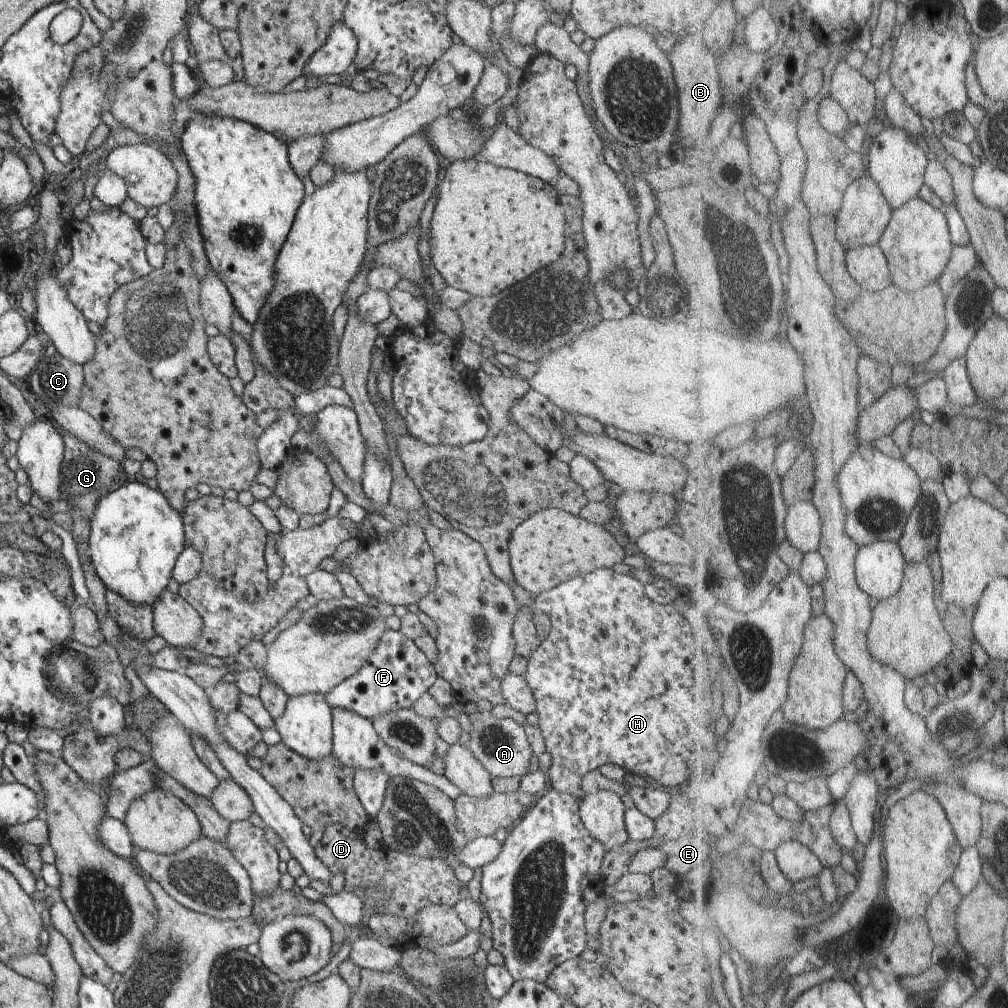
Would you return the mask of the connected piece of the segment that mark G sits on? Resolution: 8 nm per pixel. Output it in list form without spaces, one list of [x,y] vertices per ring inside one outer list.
[[[70,433],[64,434],[63,441],[65,451],[59,488],[61,492],[60,499],[68,500],[68,513],[70,515],[73,508],[81,508],[83,515],[91,516],[95,504],[109,493],[108,488],[116,488],[116,484],[112,484],[112,480],[116,477],[128,477],[125,473],[118,472],[118,462],[89,447]]]

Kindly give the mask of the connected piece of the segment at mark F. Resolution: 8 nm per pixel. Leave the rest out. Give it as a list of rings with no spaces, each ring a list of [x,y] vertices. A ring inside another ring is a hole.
[[[390,629],[379,640],[365,665],[324,696],[330,708],[350,709],[372,721],[378,715],[395,714],[402,707],[412,707],[436,679],[434,665],[416,647],[414,641],[400,631]]]

